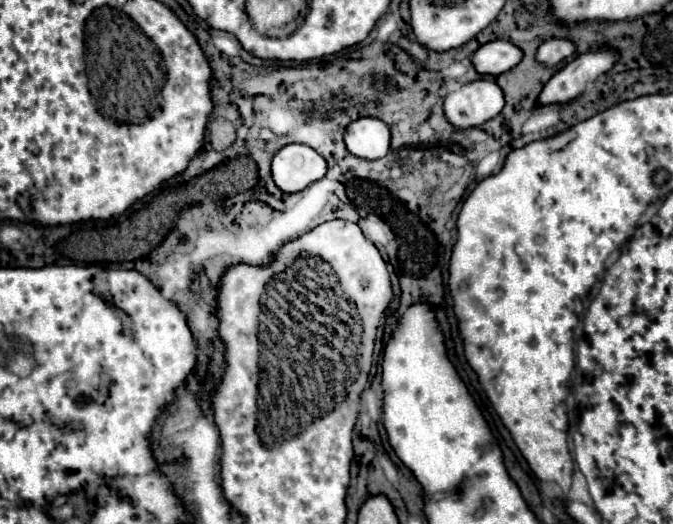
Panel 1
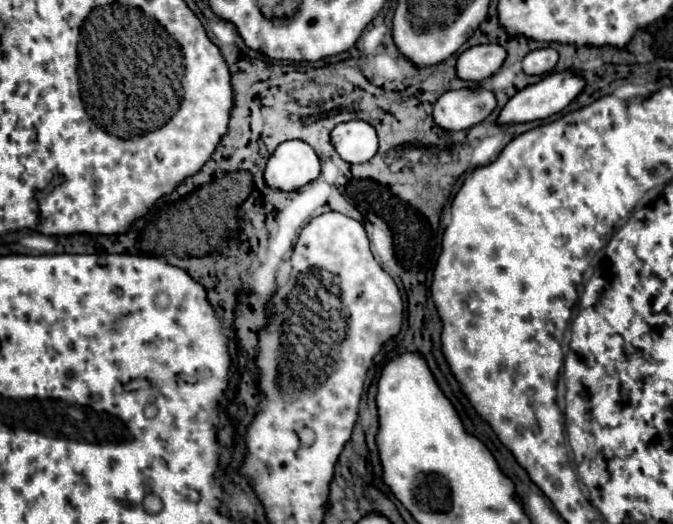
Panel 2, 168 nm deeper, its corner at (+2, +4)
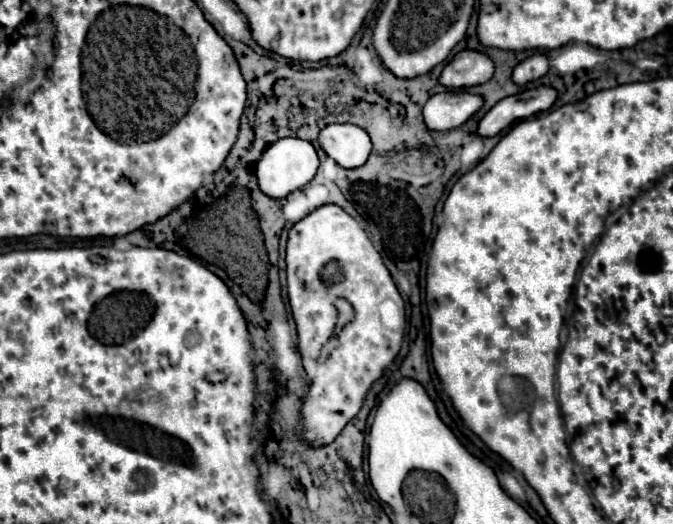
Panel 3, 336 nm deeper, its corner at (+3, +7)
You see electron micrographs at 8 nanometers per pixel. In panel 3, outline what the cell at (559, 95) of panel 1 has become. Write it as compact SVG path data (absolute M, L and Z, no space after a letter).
M538 86L532 90L524 90L516 96L508 96L500 100L480 122L478 122L478 136L496 136L504 128L512 126L516 120L530 118L538 112L550 110L556 100L556 90L548 86Z

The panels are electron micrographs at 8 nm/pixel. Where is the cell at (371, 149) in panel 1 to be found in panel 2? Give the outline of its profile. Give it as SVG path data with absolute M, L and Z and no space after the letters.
M353 119L337 125L331 131L331 143L343 161L365 163L377 153L379 137L371 123Z

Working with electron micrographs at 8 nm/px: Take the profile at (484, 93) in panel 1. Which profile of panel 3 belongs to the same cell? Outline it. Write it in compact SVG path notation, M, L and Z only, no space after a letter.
M442 92L430 96L422 108L428 130L452 130L482 108L484 100L470 92Z

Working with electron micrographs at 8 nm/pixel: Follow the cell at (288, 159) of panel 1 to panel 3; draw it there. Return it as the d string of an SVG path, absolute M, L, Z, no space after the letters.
M280 138L268 146L256 166L256 178L260 190L270 198L284 198L294 190L306 186L318 170L318 154L314 146L302 138Z

